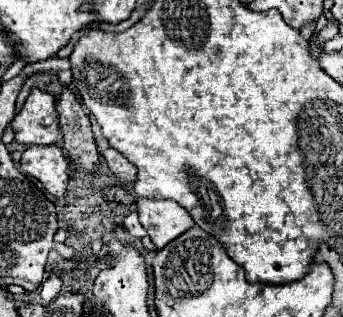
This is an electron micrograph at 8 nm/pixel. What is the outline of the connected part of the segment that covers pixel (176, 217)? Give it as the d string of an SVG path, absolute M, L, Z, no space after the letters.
M138 198L136 202L140 224L148 232L154 246L160 250L170 240L178 238L184 230L194 226L192 216L172 200L152 200L152 198Z

